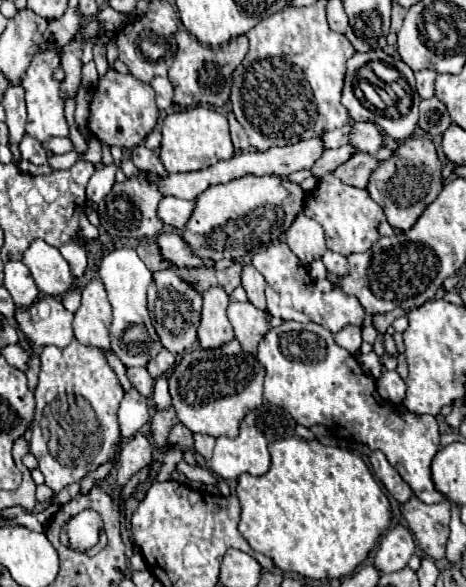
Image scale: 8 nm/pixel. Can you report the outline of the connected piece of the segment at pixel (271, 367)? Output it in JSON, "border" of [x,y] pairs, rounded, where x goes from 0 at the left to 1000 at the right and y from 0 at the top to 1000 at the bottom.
{"border":[[[605,549],[597,559],[575,562],[575,569],[562,576],[554,589],[554,613],[571,627],[567,644],[567,681],[605,692],[614,702],[627,705],[627,712],[665,729],[674,722],[700,726],[721,746],[760,750],[773,756],[785,756],[794,767],[820,767],[833,787],[858,804],[863,818],[876,821],[888,845],[901,848],[910,859],[931,859],[953,852],[953,845],[931,831],[923,814],[923,787],[944,760],[944,736],[931,709],[897,709],[884,702],[858,702],[854,695],[833,695],[837,688],[820,685],[815,675],[807,675],[803,644],[785,641],[773,627],[773,620],[755,610],[755,603],[738,593],[730,593],[717,583],[717,569],[687,552],[661,549],[657,555],[644,549]]]}

